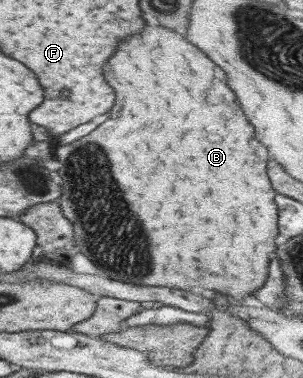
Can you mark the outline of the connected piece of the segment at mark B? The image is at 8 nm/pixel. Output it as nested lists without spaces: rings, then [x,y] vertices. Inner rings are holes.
[[[147,26],[141,34],[131,36],[119,44],[115,54],[105,62],[103,76],[105,76],[105,82],[115,90],[115,104],[109,110],[109,118],[103,124],[99,124],[99,128],[95,128],[93,132],[80,138],[81,144],[73,141],[65,146],[59,146],[55,150],[55,158],[53,158],[56,168],[53,167],[49,174],[50,178],[60,184],[61,196],[58,196],[57,203],[62,215],[71,223],[77,250],[95,264],[99,276],[120,280],[127,284],[165,286],[165,288],[187,290],[193,286],[203,286],[203,282],[201,282],[203,272],[211,272],[211,274],[223,276],[229,282],[225,286],[225,290],[217,288],[215,292],[235,298],[235,300],[239,300],[240,304],[243,298],[249,294],[233,294],[233,292],[259,290],[259,286],[263,286],[265,276],[267,276],[269,252],[273,252],[273,248],[275,248],[273,240],[278,232],[278,228],[275,226],[276,204],[273,204],[273,196],[276,194],[267,180],[267,174],[265,174],[265,160],[269,158],[267,150],[253,138],[253,128],[247,124],[239,104],[235,102],[235,94],[227,88],[223,70],[219,70],[219,66],[209,62],[203,52],[199,52],[195,46],[185,42],[177,32],[165,30],[161,26]],[[95,152],[97,152],[97,156],[103,156],[103,160],[111,160],[111,162],[95,162]]]

